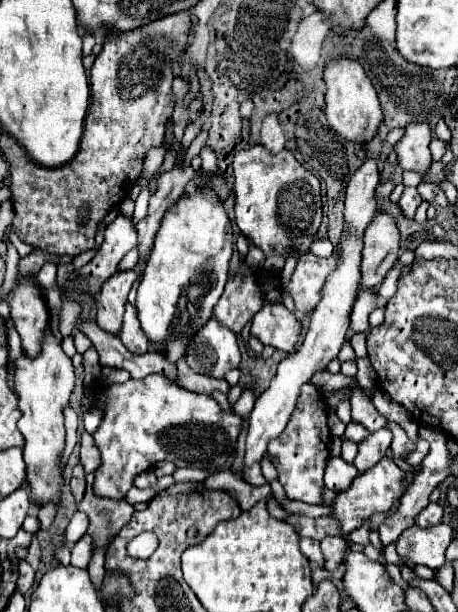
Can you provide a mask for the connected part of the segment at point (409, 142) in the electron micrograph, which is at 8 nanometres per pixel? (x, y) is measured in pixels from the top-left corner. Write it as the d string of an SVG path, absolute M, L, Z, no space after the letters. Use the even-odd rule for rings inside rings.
M408 124L404 138L396 144L398 166L402 170L412 170L426 176L432 164L432 154L428 150L430 140L432 132L428 124Z

